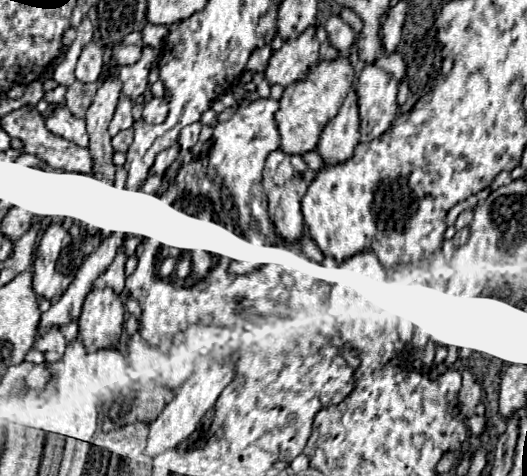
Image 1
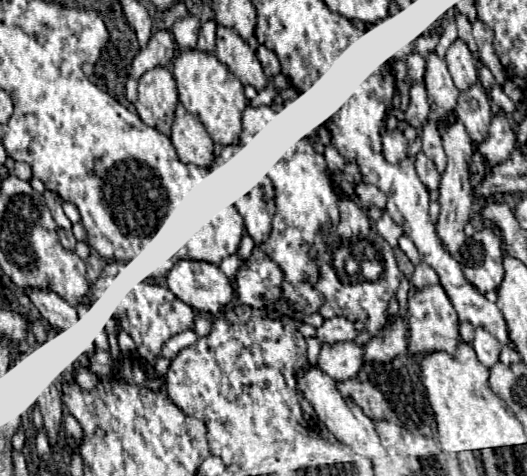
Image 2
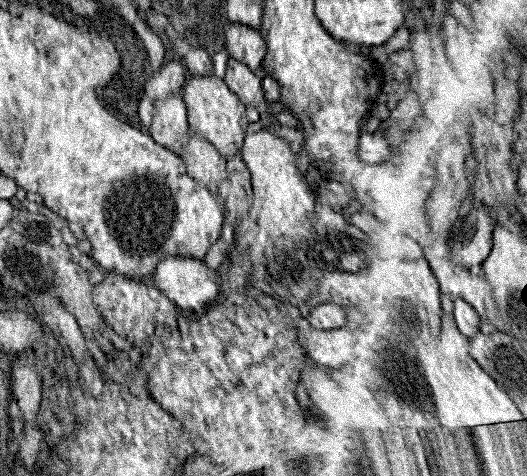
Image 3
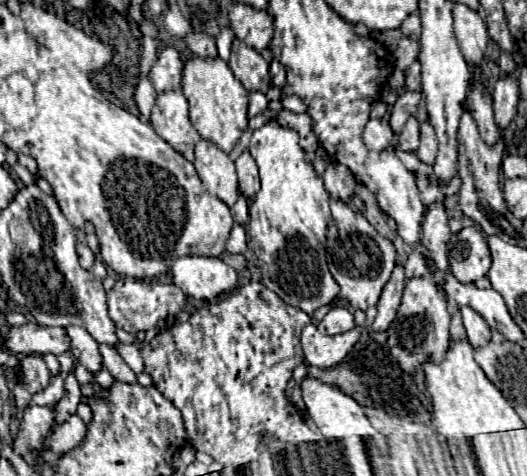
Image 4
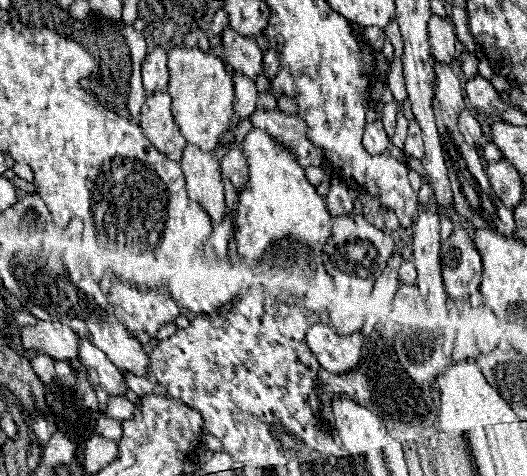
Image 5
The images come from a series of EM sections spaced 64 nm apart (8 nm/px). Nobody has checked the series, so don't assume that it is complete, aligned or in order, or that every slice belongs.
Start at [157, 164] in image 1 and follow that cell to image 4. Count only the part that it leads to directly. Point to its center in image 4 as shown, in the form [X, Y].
[339, 182]

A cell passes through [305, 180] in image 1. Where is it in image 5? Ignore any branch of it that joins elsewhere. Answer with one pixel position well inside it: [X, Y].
[234, 164]

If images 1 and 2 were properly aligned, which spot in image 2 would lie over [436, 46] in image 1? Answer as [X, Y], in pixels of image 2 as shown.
[100, 52]

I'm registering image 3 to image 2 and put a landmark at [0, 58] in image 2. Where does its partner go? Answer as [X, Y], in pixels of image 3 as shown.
[9, 77]

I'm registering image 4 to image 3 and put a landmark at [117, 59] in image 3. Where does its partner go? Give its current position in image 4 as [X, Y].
[111, 46]

